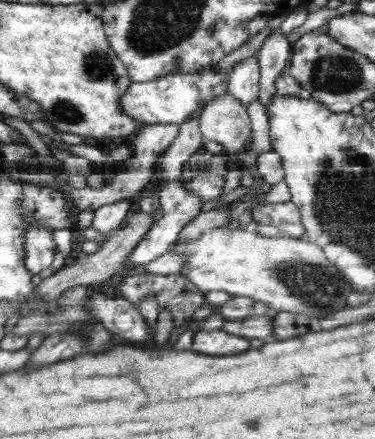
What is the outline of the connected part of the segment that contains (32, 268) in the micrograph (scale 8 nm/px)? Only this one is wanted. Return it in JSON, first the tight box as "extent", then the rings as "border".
{"extent":[24,224,57,275],"border":[[[40,224],[32,225],[27,233],[24,245],[24,263],[27,270],[36,275],[42,269],[48,269],[56,259],[57,245],[52,237],[53,231],[48,231]]]}

